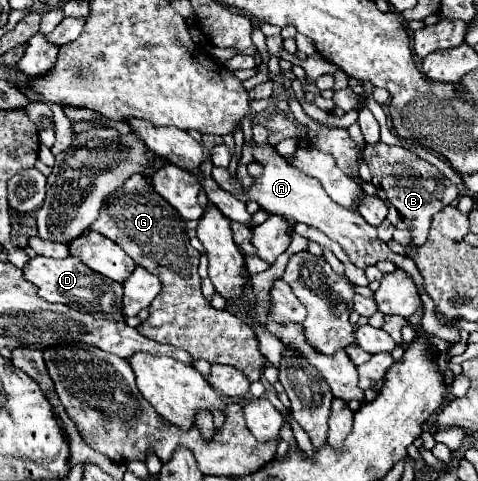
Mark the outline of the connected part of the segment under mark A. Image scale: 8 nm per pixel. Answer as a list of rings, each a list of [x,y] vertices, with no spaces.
[[[252,140],[252,150],[254,150],[254,162],[262,166],[262,176],[254,178],[254,184],[246,190],[242,188],[242,182],[238,180],[236,174],[230,174],[228,170],[224,168],[218,168],[214,166],[212,170],[212,178],[218,182],[218,186],[222,186],[222,190],[228,190],[230,194],[234,194],[238,200],[242,202],[248,202],[248,200],[254,200],[260,204],[262,210],[270,212],[270,214],[282,214],[282,216],[290,216],[294,218],[296,222],[304,222],[320,232],[324,232],[328,238],[332,238],[334,242],[338,242],[342,246],[342,250],[348,254],[350,262],[358,268],[368,268],[368,266],[374,266],[376,262],[380,260],[390,260],[394,262],[397,267],[401,267],[407,272],[413,279],[423,304],[424,315],[422,319],[422,326],[429,334],[436,337],[445,339],[451,343],[458,343],[461,339],[460,333],[447,326],[440,325],[440,322],[435,317],[435,305],[432,299],[426,294],[423,287],[423,278],[413,262],[408,257],[395,254],[378,238],[378,232],[374,226],[370,226],[358,212],[352,212],[352,210],[346,210],[342,206],[338,206],[328,194],[326,190],[322,188],[322,184],[308,176],[308,174],[302,174],[302,170],[290,166],[274,146],[270,144],[256,144]]]

